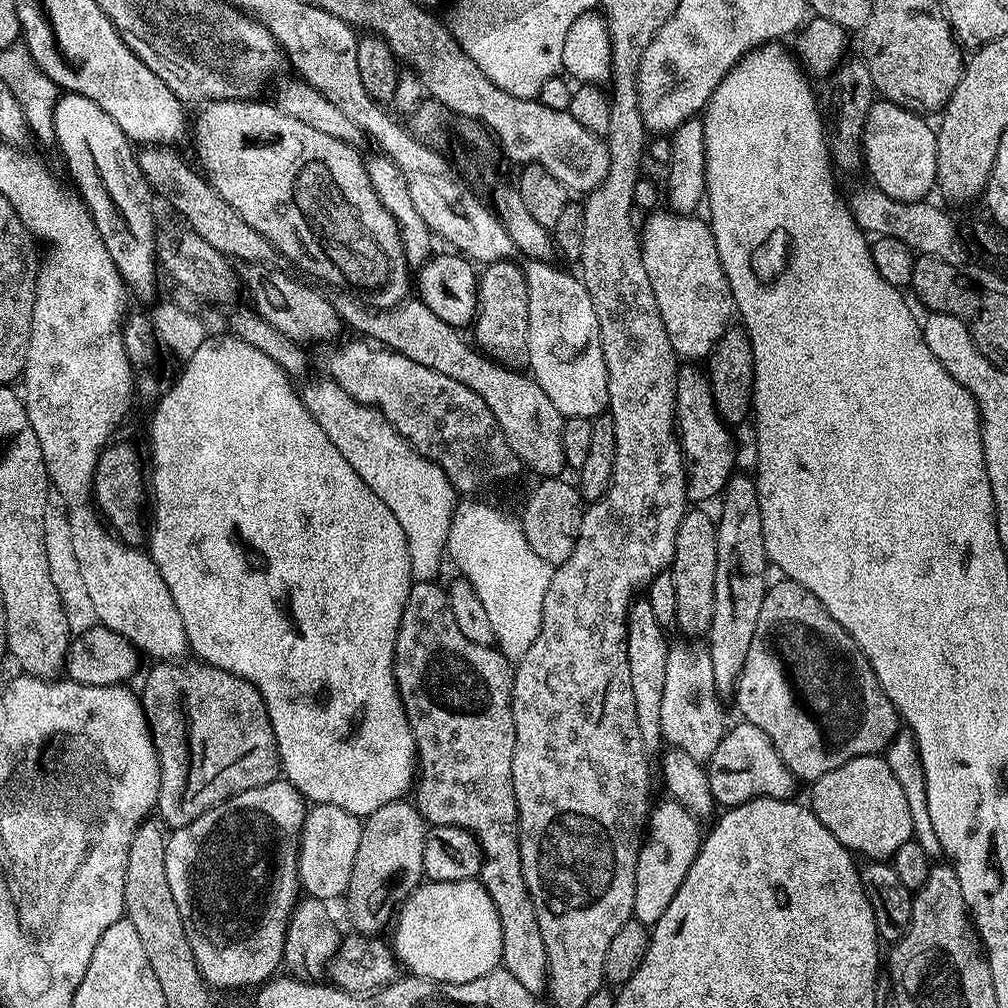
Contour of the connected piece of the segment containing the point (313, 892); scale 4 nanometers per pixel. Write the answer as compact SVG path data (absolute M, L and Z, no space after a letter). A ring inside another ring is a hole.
M317 804L307 809L302 839L298 844L298 880L311 899L332 902L335 896L345 895L348 875L354 866L354 854L358 854L361 827L357 817L338 806ZM316 876L324 877L319 880Z

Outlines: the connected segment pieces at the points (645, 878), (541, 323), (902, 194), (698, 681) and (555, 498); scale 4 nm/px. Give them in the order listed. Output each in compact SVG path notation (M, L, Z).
M664 798L660 805L651 809L646 821L646 839L640 845L636 863L633 917L645 926L651 926L666 914L666 906L678 894L678 886L684 884L686 874L700 849L702 828L697 813L682 807L671 798Z
M531 260L523 267L527 284L528 368L563 417L592 419L603 415L608 406L608 371L602 354L597 314L583 281L577 275L574 277L550 265L549 261Z
M883 98L877 99L870 106L870 110L866 114L866 122L864 123L864 138L862 141L862 164L866 169L868 167L868 172L872 175L871 183L875 187L882 189L886 194L890 194L890 198L895 200L900 200L901 202L914 202L915 200L923 200L929 194L928 191L933 191L936 188L936 128L933 125L928 125L926 121L923 120L925 117L921 115L919 111L913 110L911 108L903 108L900 104L895 104L889 100Z
M676 641L669 647L666 660L662 706L659 707L661 737L671 747L684 749L695 760L706 762L718 748L726 731L720 693L714 680L714 666L705 645Z
M544 478L528 496L524 504L524 516L519 517L526 542L530 542L530 550L538 554L538 558L547 564L558 565L566 562L574 550L576 535L580 529L582 515L582 497L575 487L572 488L564 478Z

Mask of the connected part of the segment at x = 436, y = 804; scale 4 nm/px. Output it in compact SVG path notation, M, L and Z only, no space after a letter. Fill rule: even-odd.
M431 580L413 583L402 610L402 622L398 626L392 659L396 689L416 743L418 779L414 784L414 803L429 825L464 828L475 836L482 853L478 879L494 902L494 910L498 910L498 922L502 926L503 971L514 974L514 978L518 978L526 990L539 993L546 984L548 963L546 948L538 930L538 914L534 914L520 857L520 823L512 781L516 741L512 717L514 668L508 657L495 647L470 642L470 638L458 630L447 591L438 585Z

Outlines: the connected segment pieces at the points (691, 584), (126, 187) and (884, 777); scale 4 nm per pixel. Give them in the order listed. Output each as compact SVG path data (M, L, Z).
M685 511L676 531L674 558L670 571L674 578L674 598L678 601L676 624L688 632L707 633L708 624L714 614L714 574L718 566L716 545L717 521L704 512Z
M63 93L52 111L52 126L57 149L62 152L78 186L77 193L87 206L125 287L140 298L152 295L156 268L158 272L157 233L151 204L154 196L137 164L131 140L93 99L84 95Z
M883 755L854 758L838 770L822 774L811 788L813 814L849 852L861 852L869 861L887 861L902 842L913 839L906 794L902 794L902 786L898 786L898 778L894 778L894 770Z

